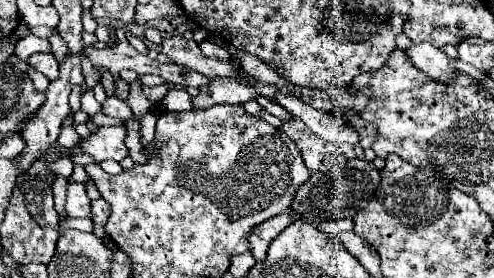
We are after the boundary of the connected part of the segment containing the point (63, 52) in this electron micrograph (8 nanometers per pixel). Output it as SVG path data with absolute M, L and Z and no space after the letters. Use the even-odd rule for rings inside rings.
M60 34L52 35L49 39L51 42L51 51L55 58L60 62L67 55L67 47L63 42Z

